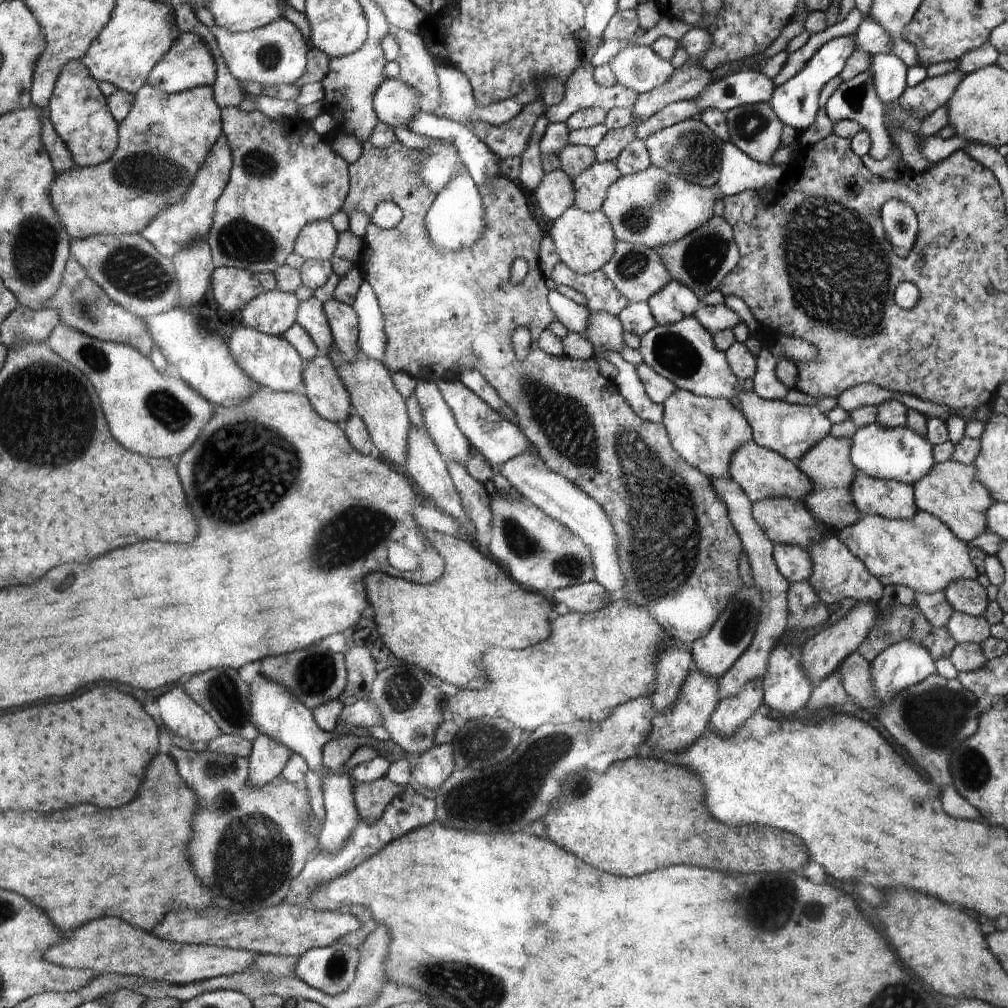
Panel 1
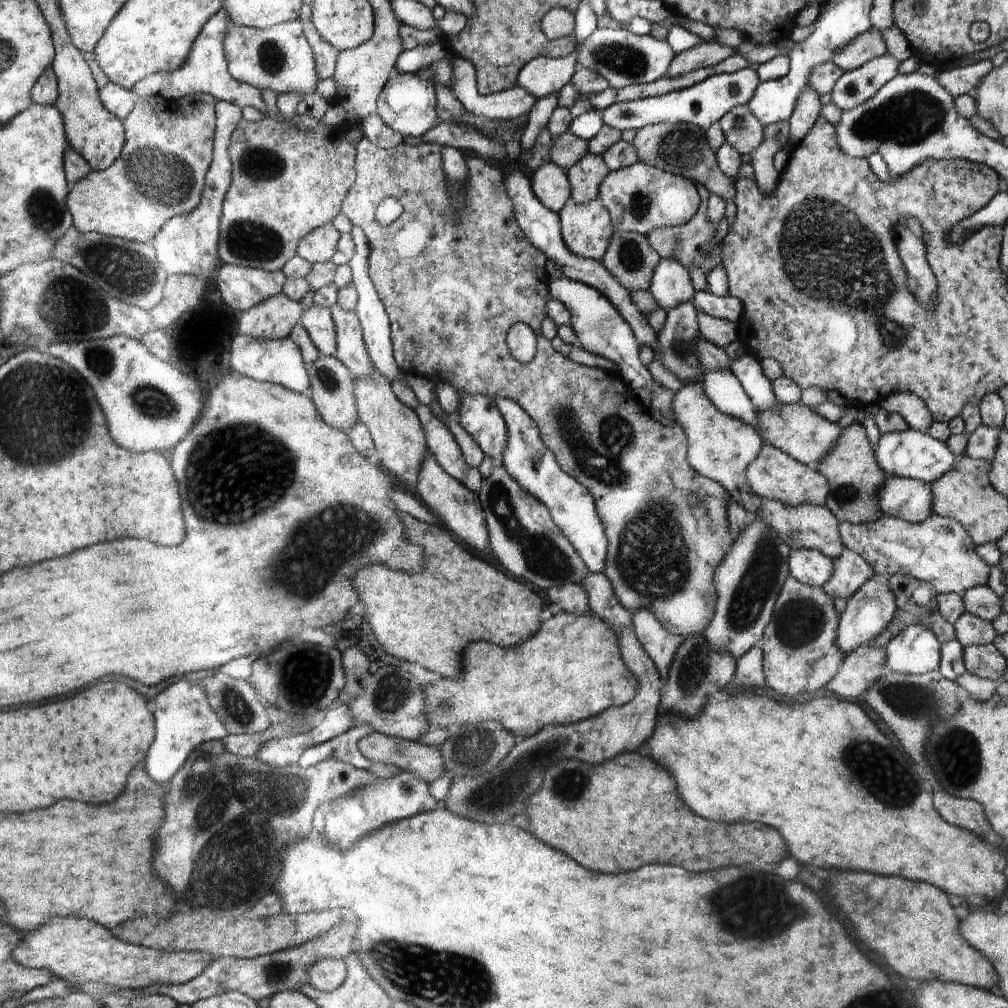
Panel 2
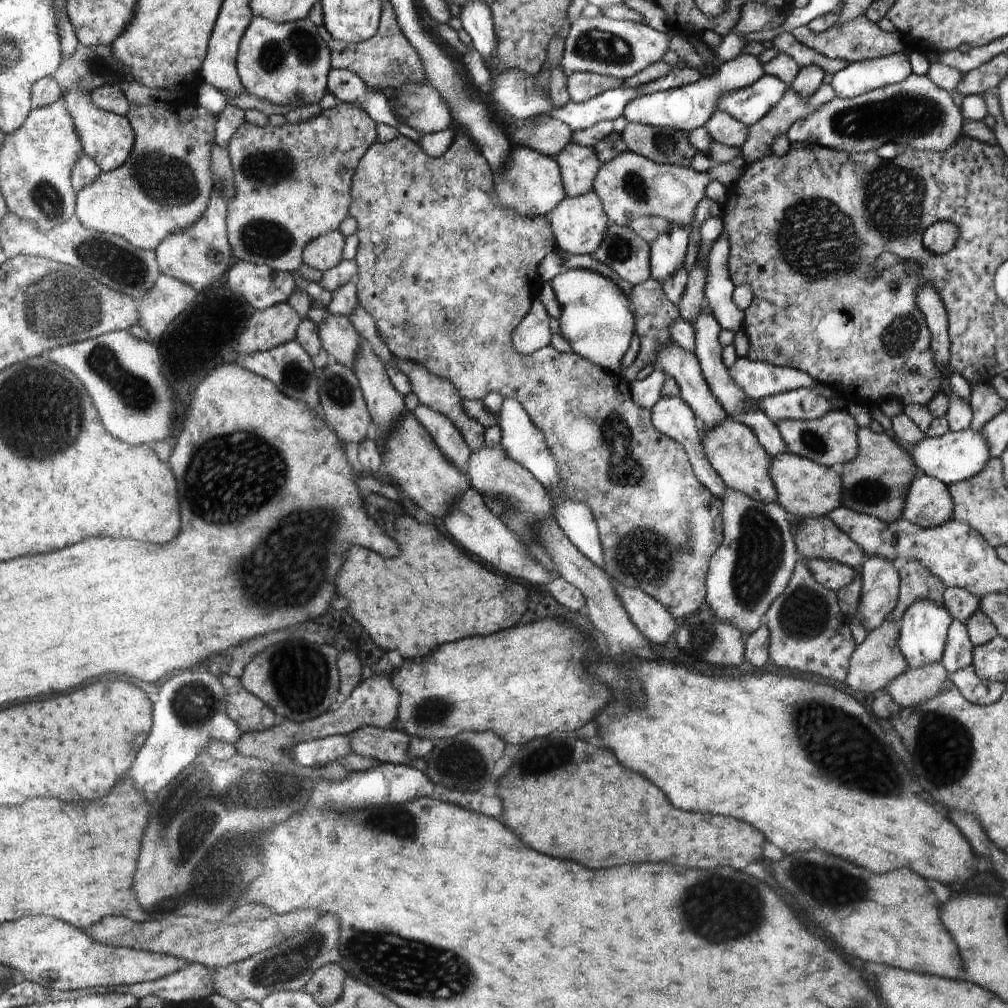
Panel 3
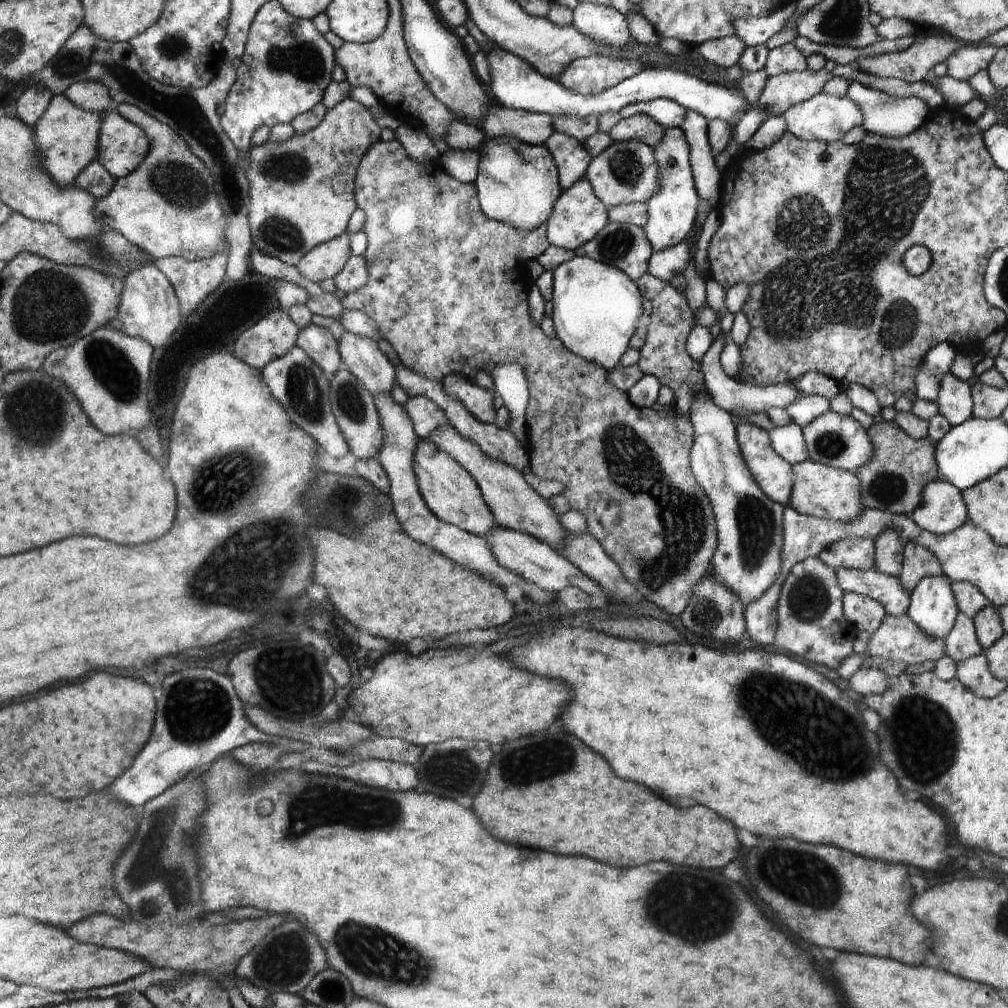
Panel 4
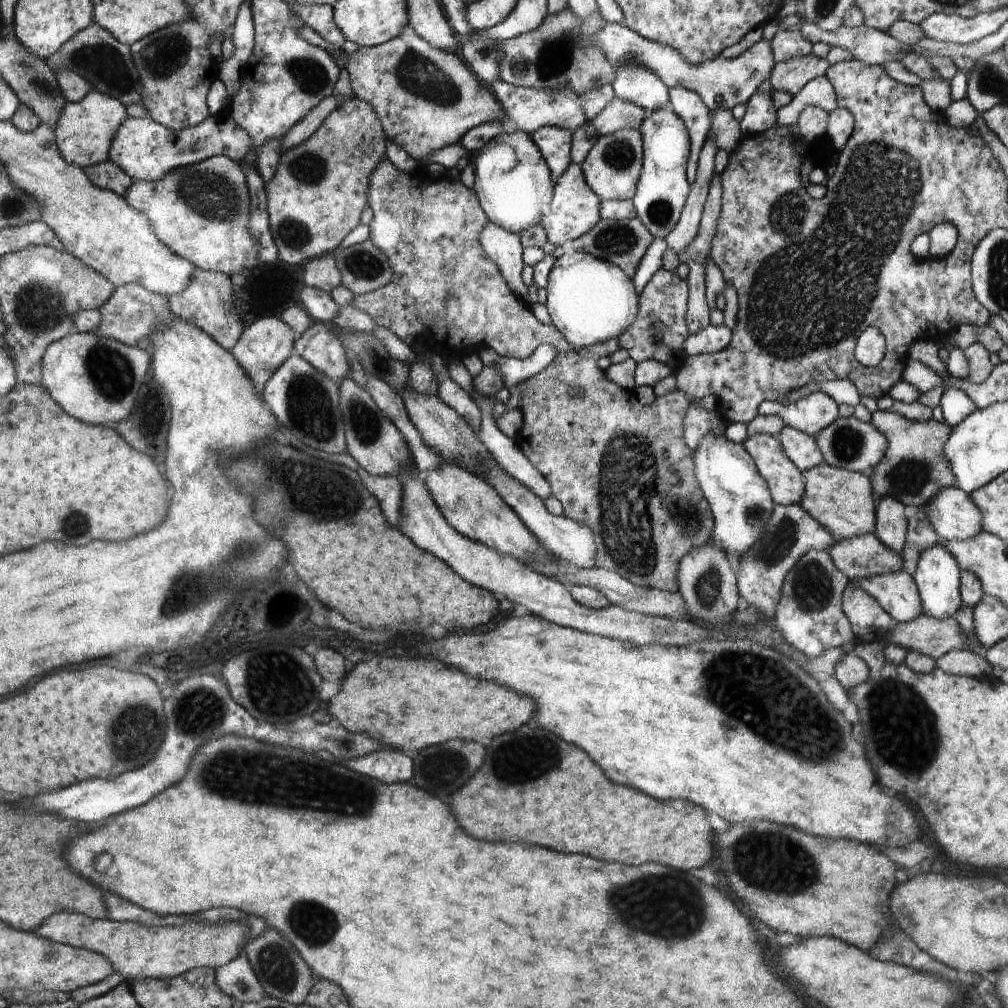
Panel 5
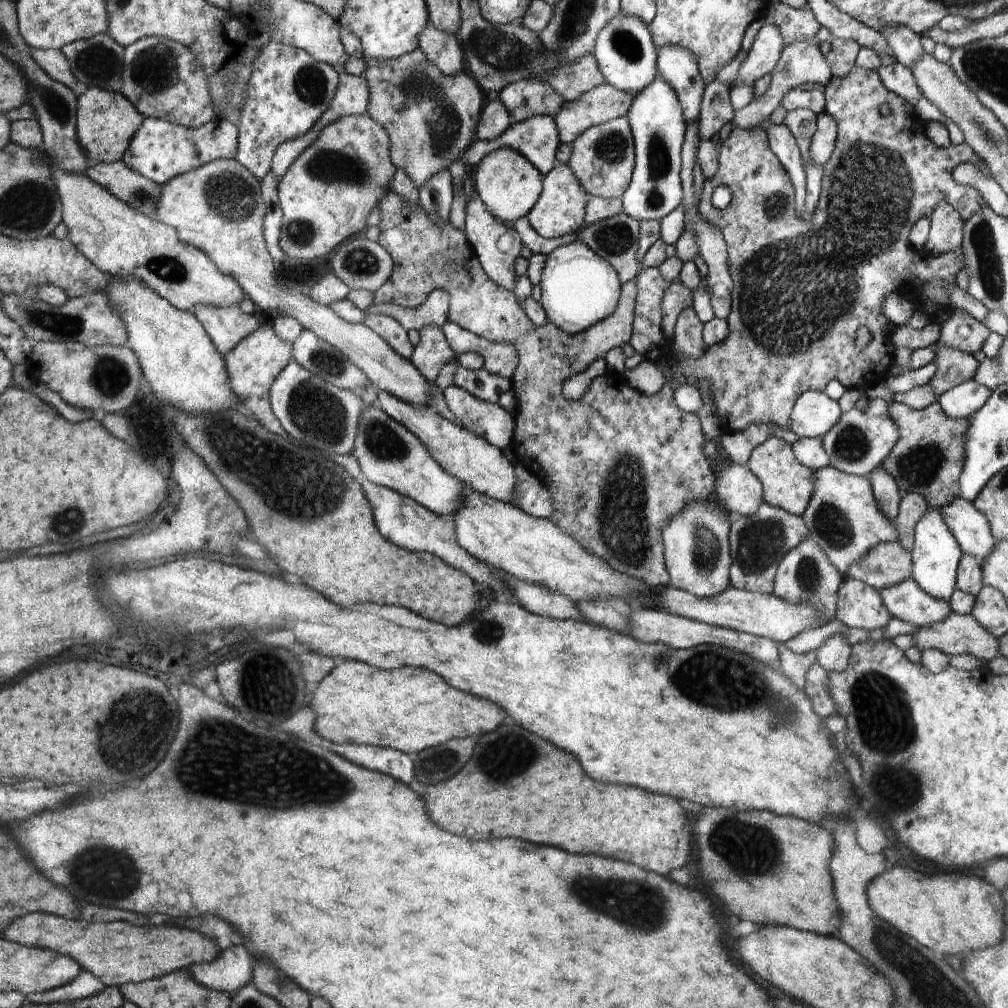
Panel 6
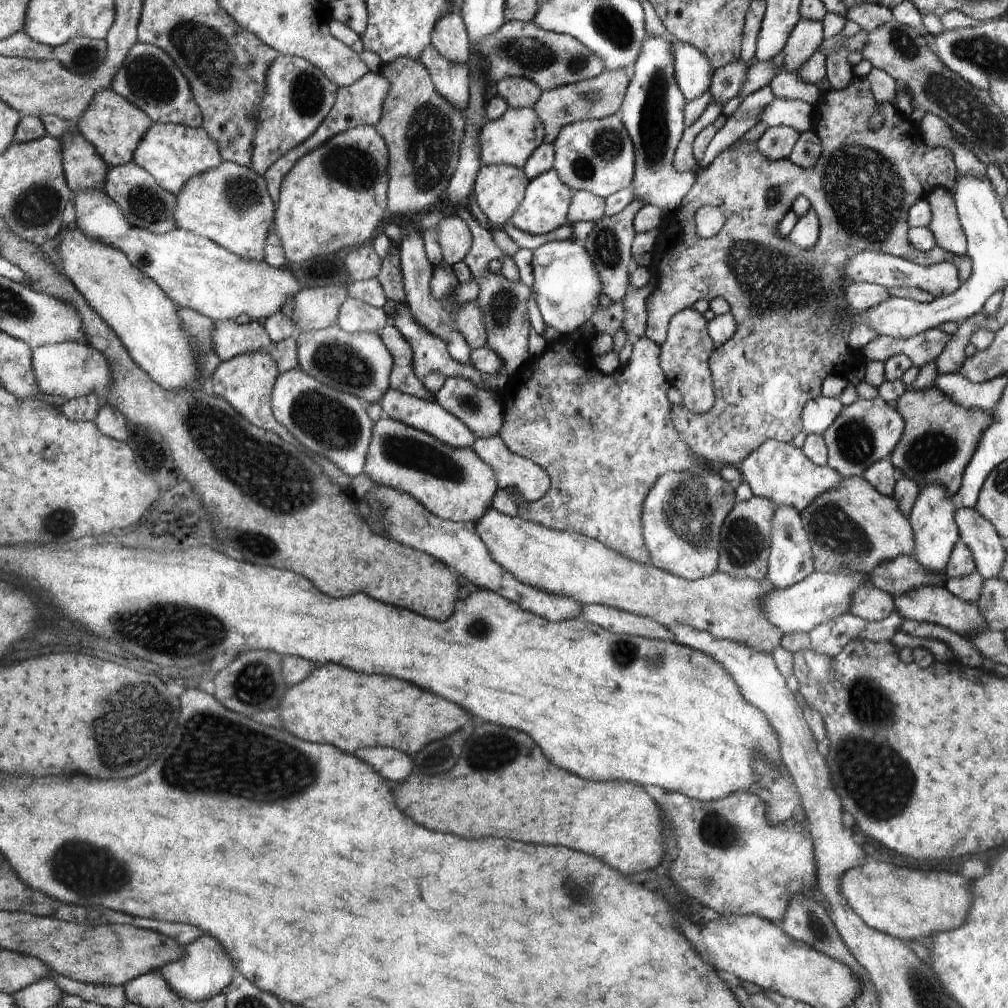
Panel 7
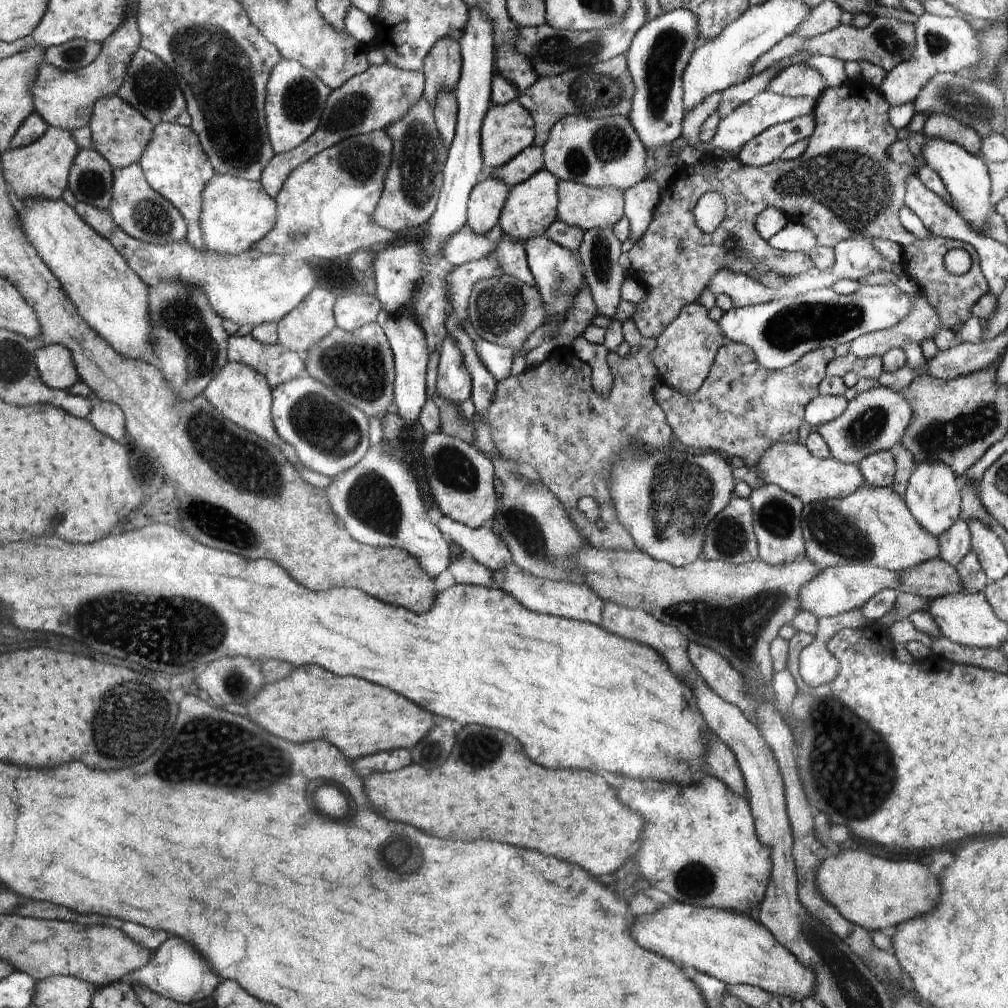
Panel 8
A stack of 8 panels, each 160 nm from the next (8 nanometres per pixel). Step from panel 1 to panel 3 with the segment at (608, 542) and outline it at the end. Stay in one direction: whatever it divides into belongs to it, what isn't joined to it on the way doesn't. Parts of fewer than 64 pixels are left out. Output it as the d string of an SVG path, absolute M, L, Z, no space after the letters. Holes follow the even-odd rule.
M503 398L500 406L499 426L502 431L501 446L508 452L508 456L520 462L526 470L543 485L552 484L560 480L559 470L556 468L556 458L548 450L546 436L532 423L527 411L516 398ZM564 500L554 511L554 518L560 524L564 536L586 555L592 563L604 569L603 544L599 536L599 521L584 502Z

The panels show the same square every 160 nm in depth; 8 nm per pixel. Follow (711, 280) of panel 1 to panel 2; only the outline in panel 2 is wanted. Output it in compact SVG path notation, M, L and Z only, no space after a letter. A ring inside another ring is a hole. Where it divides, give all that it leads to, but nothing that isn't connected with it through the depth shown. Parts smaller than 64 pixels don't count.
M696 214L691 221L681 226L664 226L650 230L647 238L651 242L651 246L659 252L660 258L674 258L678 262L684 264L686 270L690 268L700 268L703 273L714 270L716 266L722 263L720 250L722 244L716 246L714 236L716 236L716 224L712 224L708 220L708 214Z

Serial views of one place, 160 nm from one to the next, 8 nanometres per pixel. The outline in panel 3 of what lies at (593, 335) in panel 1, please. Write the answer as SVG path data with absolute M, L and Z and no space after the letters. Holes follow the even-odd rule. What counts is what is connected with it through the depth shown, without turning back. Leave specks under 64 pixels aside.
M564 268L552 281L560 304L560 335L568 340L570 348L604 370L622 373L620 360L630 348L635 334L635 311L631 298L614 280L584 268ZM661 395L660 400L657 404L654 404L654 408L652 408L650 412L651 422L654 428L656 428L656 431L667 435L669 438L675 439L686 448L688 458L690 459L691 465L694 467L694 472L695 475L698 476L699 482L702 483L708 491L711 491L712 495L715 495L716 498L724 498L727 487L722 481L722 478L716 474L716 470L710 466L710 460L704 456L700 427L698 426L698 422L694 414L692 414L692 410L690 410L689 406L682 401L682 398Z

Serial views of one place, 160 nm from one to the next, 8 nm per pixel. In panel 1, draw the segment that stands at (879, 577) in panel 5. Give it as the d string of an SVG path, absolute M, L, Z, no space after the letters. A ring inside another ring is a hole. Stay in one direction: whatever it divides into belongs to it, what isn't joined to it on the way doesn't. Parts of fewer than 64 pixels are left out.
M774 544L773 560L790 582L806 582L812 576L812 556L806 548Z

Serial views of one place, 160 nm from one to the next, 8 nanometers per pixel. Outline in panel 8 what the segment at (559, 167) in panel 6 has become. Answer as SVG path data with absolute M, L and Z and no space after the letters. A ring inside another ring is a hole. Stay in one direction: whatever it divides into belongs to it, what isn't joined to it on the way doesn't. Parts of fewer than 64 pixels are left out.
M544 168L512 188L512 193L507 198L507 204L499 220L505 237L524 243L528 239L544 236L550 226L558 220L559 181L551 171Z

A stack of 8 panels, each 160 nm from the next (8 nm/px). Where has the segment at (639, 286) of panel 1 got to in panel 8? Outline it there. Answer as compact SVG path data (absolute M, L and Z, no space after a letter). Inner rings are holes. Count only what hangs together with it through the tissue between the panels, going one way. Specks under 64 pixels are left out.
M611 226L587 229L578 252L587 286L591 290L592 298L595 299L599 315L609 318L616 314L616 306L620 302L620 286L625 282L624 270L618 264L618 256L622 254L620 241Z

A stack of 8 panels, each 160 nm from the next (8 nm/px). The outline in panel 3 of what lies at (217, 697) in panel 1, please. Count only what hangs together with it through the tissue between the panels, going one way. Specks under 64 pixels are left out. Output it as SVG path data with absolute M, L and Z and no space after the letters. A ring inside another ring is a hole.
M220 676L224 698L226 698L226 714L240 732L259 732L276 725L278 716L254 694L244 690L240 679Z

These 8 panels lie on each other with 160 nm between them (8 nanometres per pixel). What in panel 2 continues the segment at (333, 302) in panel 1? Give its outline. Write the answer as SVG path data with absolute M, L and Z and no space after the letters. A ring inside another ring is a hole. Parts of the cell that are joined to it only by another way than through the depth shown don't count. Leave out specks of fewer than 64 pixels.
M338 304L329 310L335 318L338 332L338 352L334 357L347 366L356 380L371 376L374 373L374 363L370 360L367 345L364 342L362 324L355 312L344 312Z

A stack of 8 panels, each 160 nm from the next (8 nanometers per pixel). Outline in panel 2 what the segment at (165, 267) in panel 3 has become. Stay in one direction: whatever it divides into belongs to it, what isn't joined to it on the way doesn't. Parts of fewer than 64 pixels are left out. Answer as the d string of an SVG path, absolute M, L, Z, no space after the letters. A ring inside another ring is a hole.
M219 101L215 105L214 160L207 171L202 200L191 213L173 217L152 242L155 255L167 275L200 274L204 280L214 276L219 263L220 218L222 204L232 183L232 162L229 156L231 138L243 120L243 110L236 104Z

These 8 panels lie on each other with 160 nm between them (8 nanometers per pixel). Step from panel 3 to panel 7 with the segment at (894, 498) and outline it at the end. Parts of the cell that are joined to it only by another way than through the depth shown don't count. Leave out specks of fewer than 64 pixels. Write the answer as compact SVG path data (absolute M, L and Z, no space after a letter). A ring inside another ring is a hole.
M937 387L924 391L907 389L894 407L904 419L903 435L889 456L894 468L906 478L915 480L920 487L934 482L956 497L979 436L991 423L991 414L956 405Z

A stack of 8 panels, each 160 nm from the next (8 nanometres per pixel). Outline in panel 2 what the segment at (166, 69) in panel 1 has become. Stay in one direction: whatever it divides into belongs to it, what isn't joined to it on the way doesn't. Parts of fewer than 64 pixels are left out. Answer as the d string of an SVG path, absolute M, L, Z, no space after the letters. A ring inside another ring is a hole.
M222 4L222 8L206 22L202 32L198 34L198 38L190 48L190 54L182 62L182 66L178 70L158 72L144 78L134 87L134 94L142 98L162 97L163 99L176 100L189 94L204 93L214 96L219 101L236 104L240 108L253 107L266 113L267 105L262 99L261 91L254 86L236 81L231 76L230 64L227 62L227 52L224 51L224 41L227 38L230 24L232 24L232 20L228 16L226 6Z

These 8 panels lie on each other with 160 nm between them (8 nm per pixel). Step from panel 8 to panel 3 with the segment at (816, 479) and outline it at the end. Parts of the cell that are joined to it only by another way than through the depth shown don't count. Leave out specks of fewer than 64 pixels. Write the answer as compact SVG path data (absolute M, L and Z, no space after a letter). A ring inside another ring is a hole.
M730 417L724 418L724 422L702 435L702 448L704 456L710 460L710 466L716 470L727 488L742 492L760 502L777 503L779 494L770 476L770 456L756 439L755 431L751 427Z

